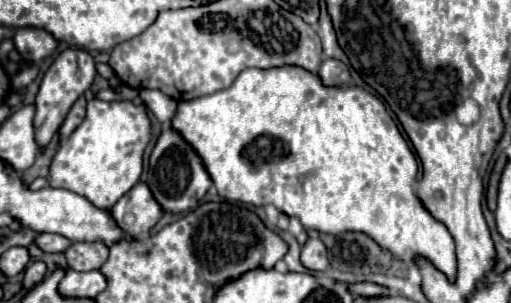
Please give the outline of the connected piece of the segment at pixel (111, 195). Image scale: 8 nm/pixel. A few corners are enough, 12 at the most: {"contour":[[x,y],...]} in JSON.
{"contour":[[87,103],[49,185],[99,209],[139,181],[145,105]]}

